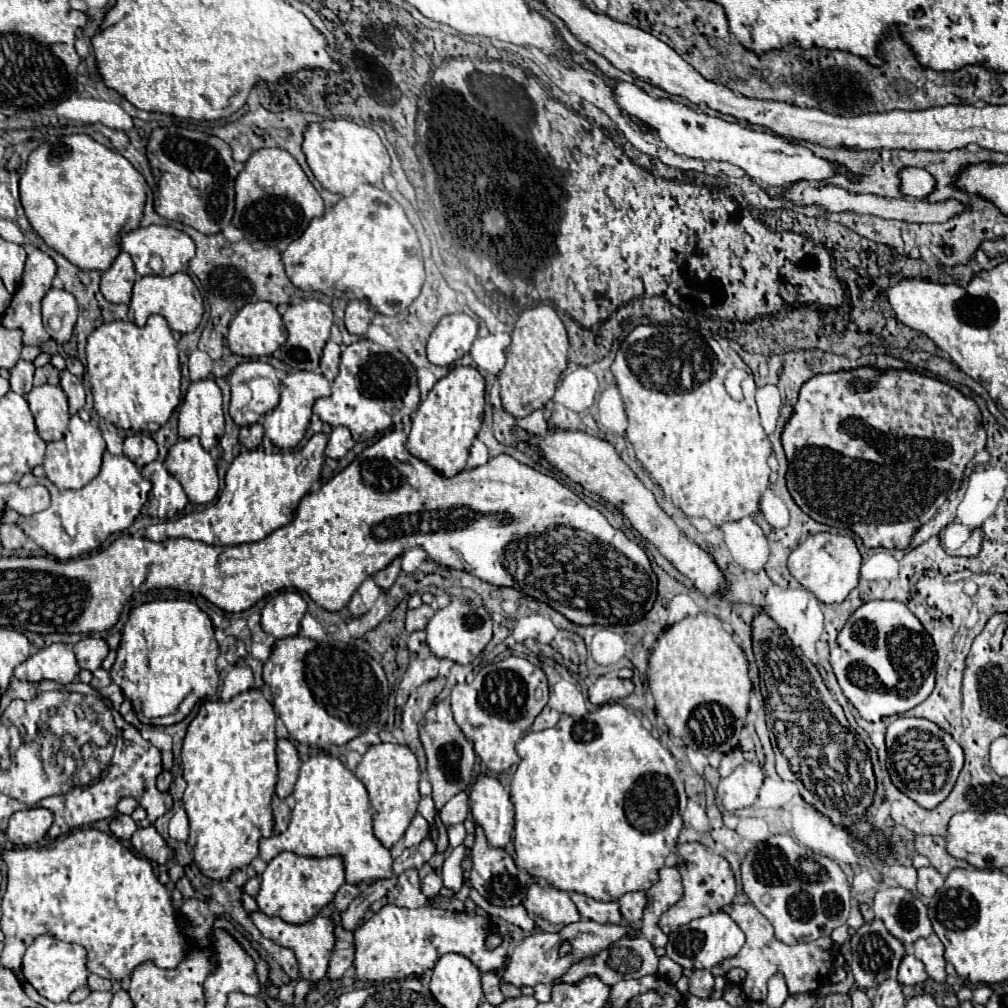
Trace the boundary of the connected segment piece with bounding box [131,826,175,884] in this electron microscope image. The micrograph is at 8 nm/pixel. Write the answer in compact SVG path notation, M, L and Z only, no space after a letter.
M155 826L139 828L131 836L133 848L143 854L147 860L155 862L159 868L159 880L163 884L169 884L169 862L175 858L175 850L167 844L167 840L157 832Z

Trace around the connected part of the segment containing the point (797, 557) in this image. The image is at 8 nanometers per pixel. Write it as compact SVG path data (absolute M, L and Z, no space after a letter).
M831 532L813 534L803 544L799 544L789 556L791 576L825 604L843 602L847 598L847 594L859 584L859 568L861 568L861 554L857 550L857 544L851 536L845 534L831 534Z

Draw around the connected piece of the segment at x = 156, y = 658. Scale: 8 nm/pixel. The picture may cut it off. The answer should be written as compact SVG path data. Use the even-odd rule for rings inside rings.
M153 600L129 612L121 632L117 660L109 674L133 708L143 714L139 716L143 724L169 726L181 722L199 700L197 696L185 698L185 694L195 690L203 698L209 698L217 692L217 654L219 646L213 634L213 624L203 610L187 600Z

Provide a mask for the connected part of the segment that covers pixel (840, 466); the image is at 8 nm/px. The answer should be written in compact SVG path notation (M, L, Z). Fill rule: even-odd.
M855 368L849 372L833 372L833 374L817 374L805 386L801 386L799 400L795 404L795 412L791 420L785 424L785 430L781 434L781 442L789 460L789 470L787 470L787 488L797 502L797 506L809 514L813 520L835 526L839 530L853 530L857 536L861 536L863 544L867 548L907 548L913 532L925 524L937 510L929 510L931 504L939 500L939 496L949 496L955 492L961 484L961 474L965 466L971 462L971 458L985 448L985 430L981 424L981 416L977 412L977 404L965 398L961 392L957 392L953 386L943 384L935 378L927 378L917 372L907 372L907 370L887 370L885 374L879 374L875 368Z

